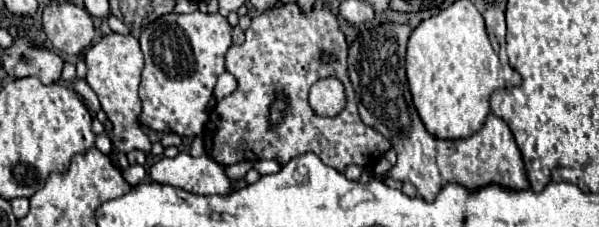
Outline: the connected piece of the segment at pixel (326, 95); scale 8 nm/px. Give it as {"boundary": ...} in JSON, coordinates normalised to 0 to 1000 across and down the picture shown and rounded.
{"boundary":[[[544,339],[518,383],[514,454],[534,515],[558,515],[578,471],[574,374],[561,339]]]}

